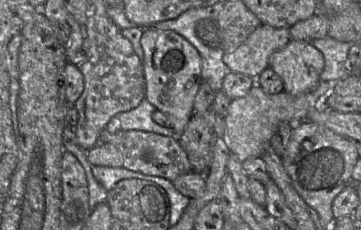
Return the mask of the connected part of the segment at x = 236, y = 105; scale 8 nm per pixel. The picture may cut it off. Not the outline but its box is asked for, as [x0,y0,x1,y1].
[224,81,336,162]

